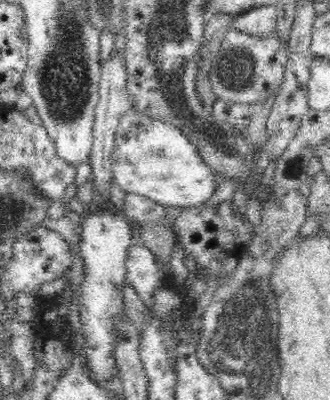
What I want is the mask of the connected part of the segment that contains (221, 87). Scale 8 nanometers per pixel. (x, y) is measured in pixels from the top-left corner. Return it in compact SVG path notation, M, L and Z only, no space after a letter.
M238 29L226 32L218 53L209 73L209 81L217 97L224 101L254 105L271 94L278 94L290 49L281 43L276 33L271 37L256 37Z

